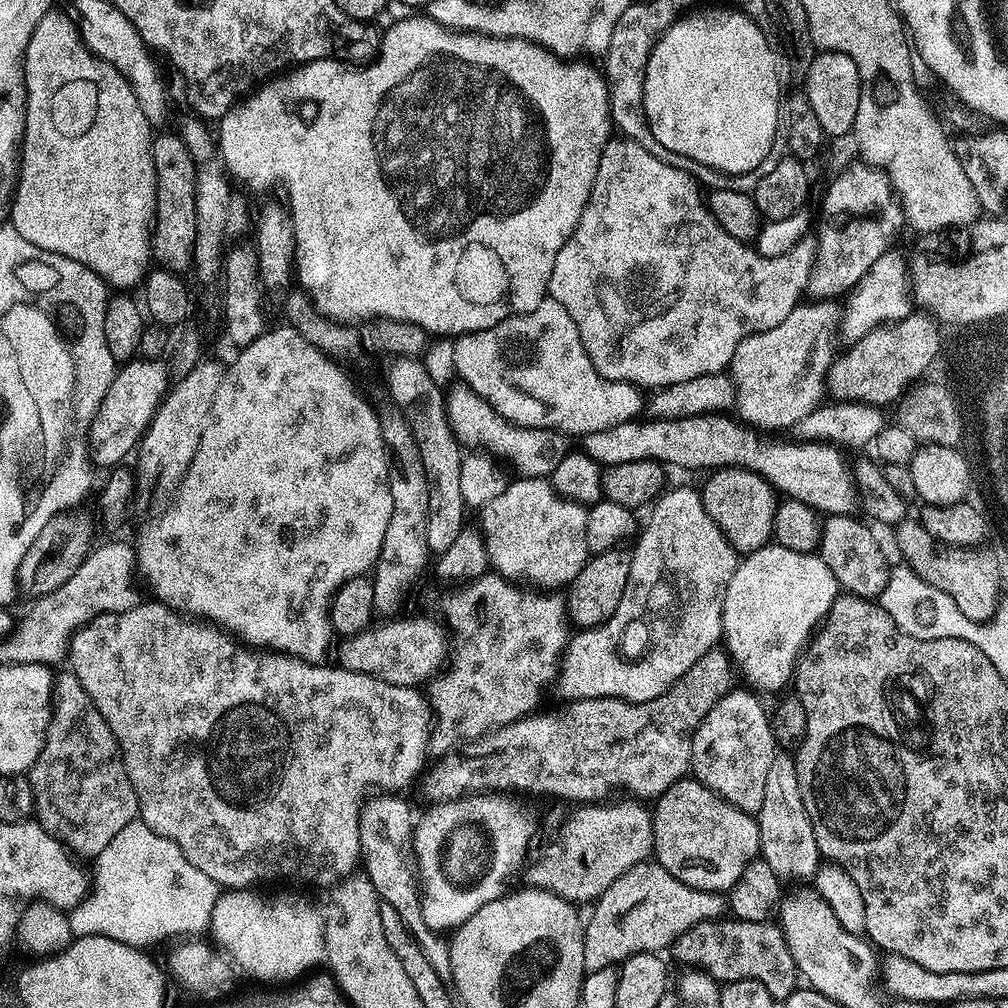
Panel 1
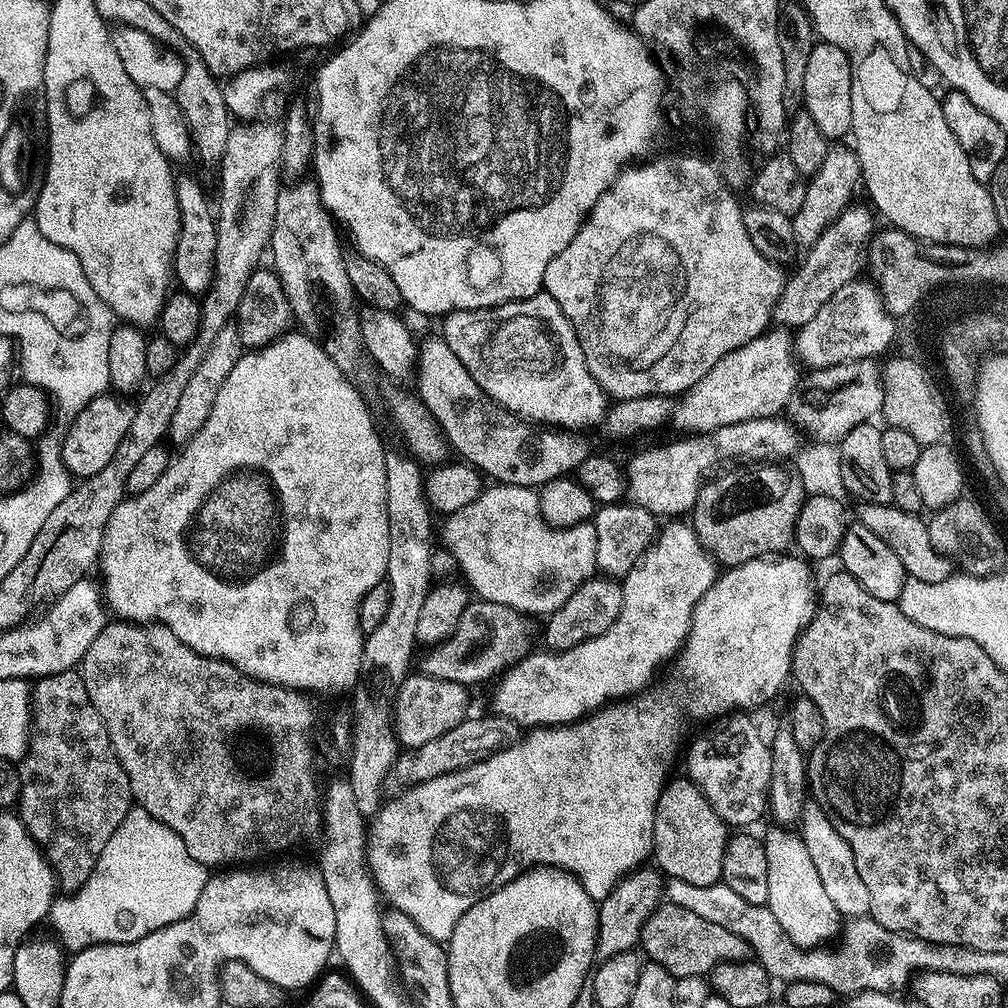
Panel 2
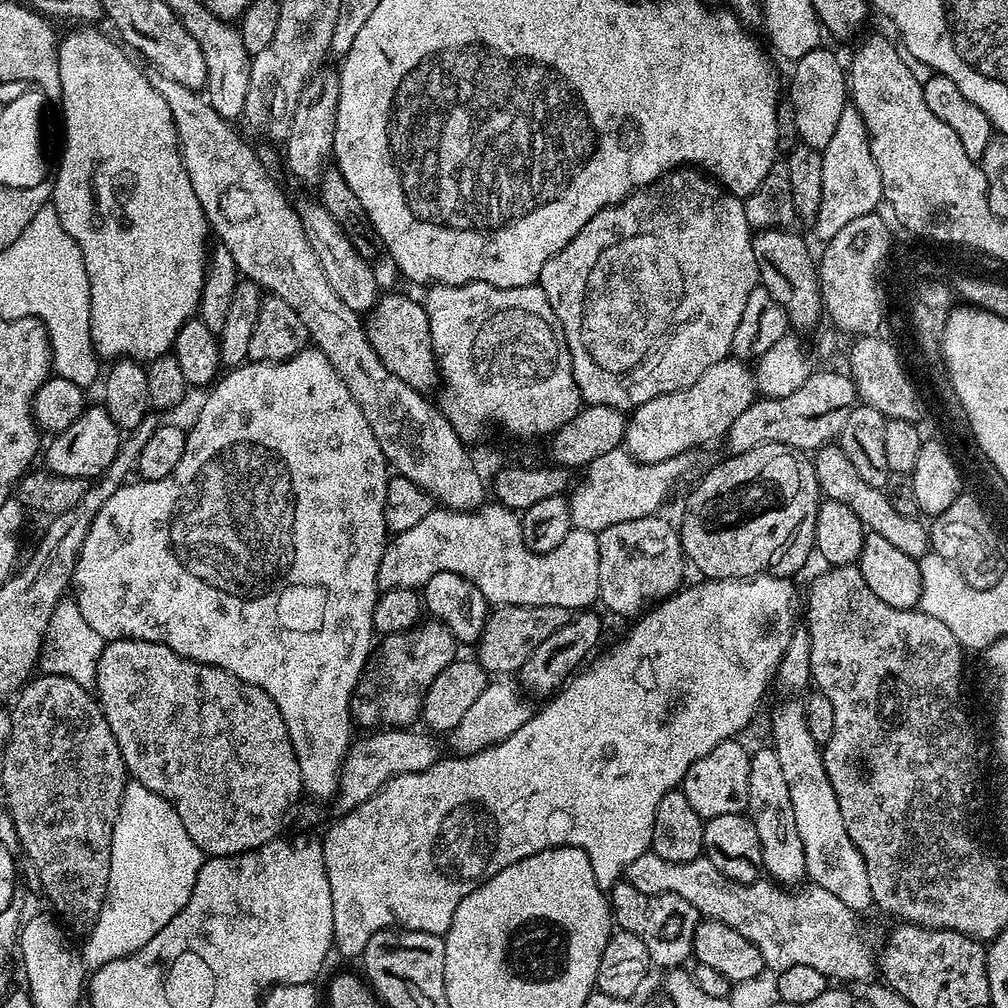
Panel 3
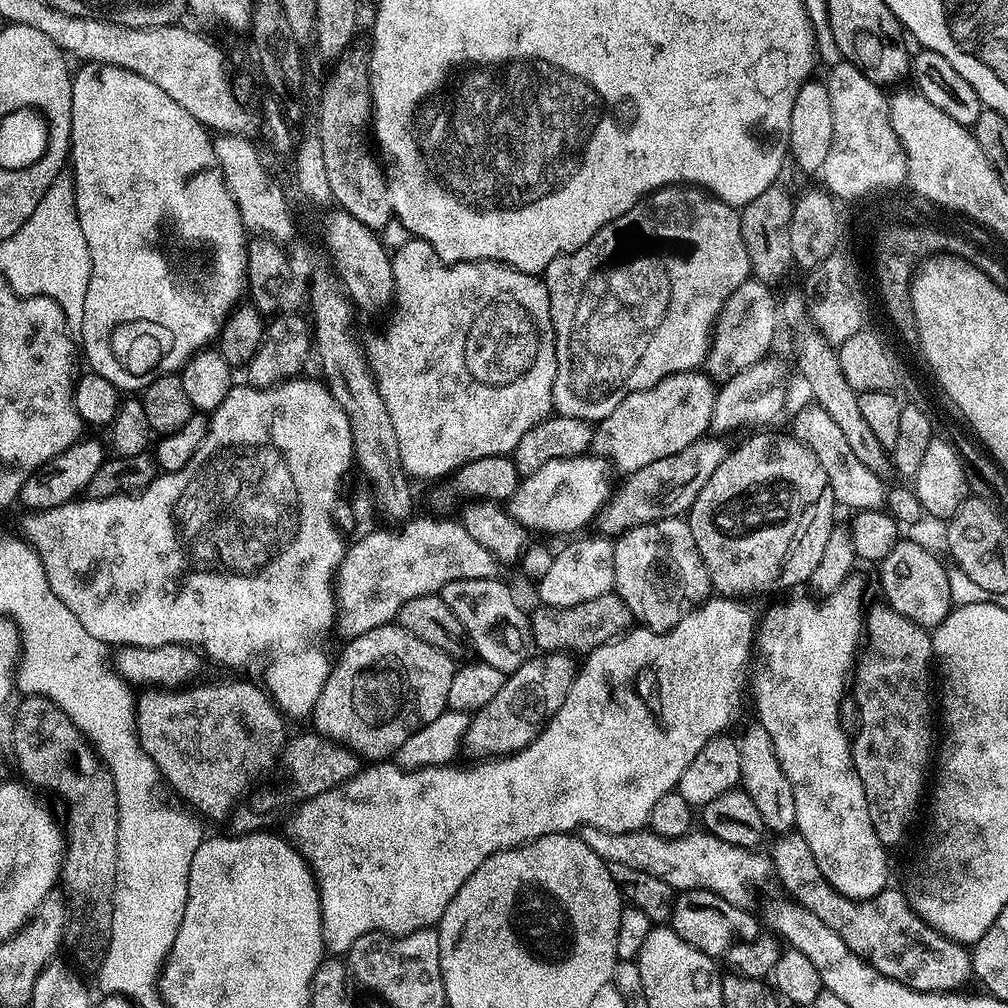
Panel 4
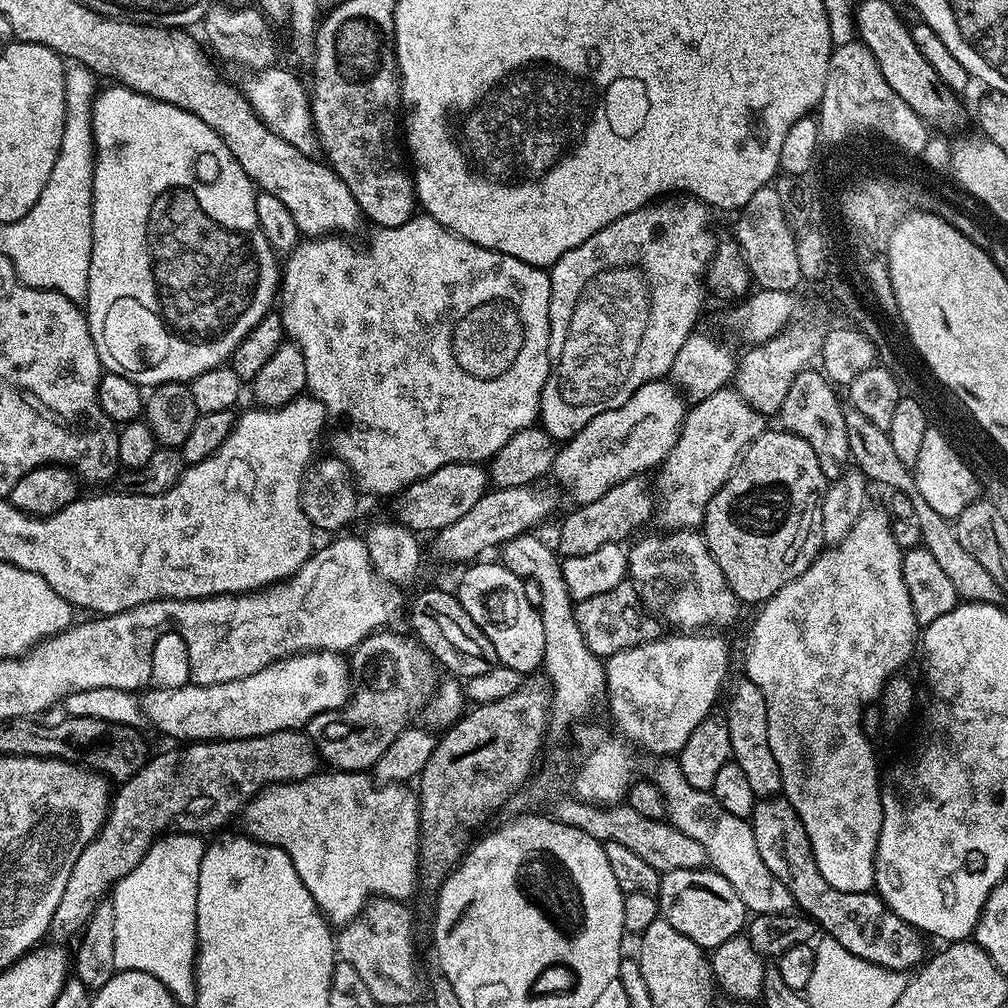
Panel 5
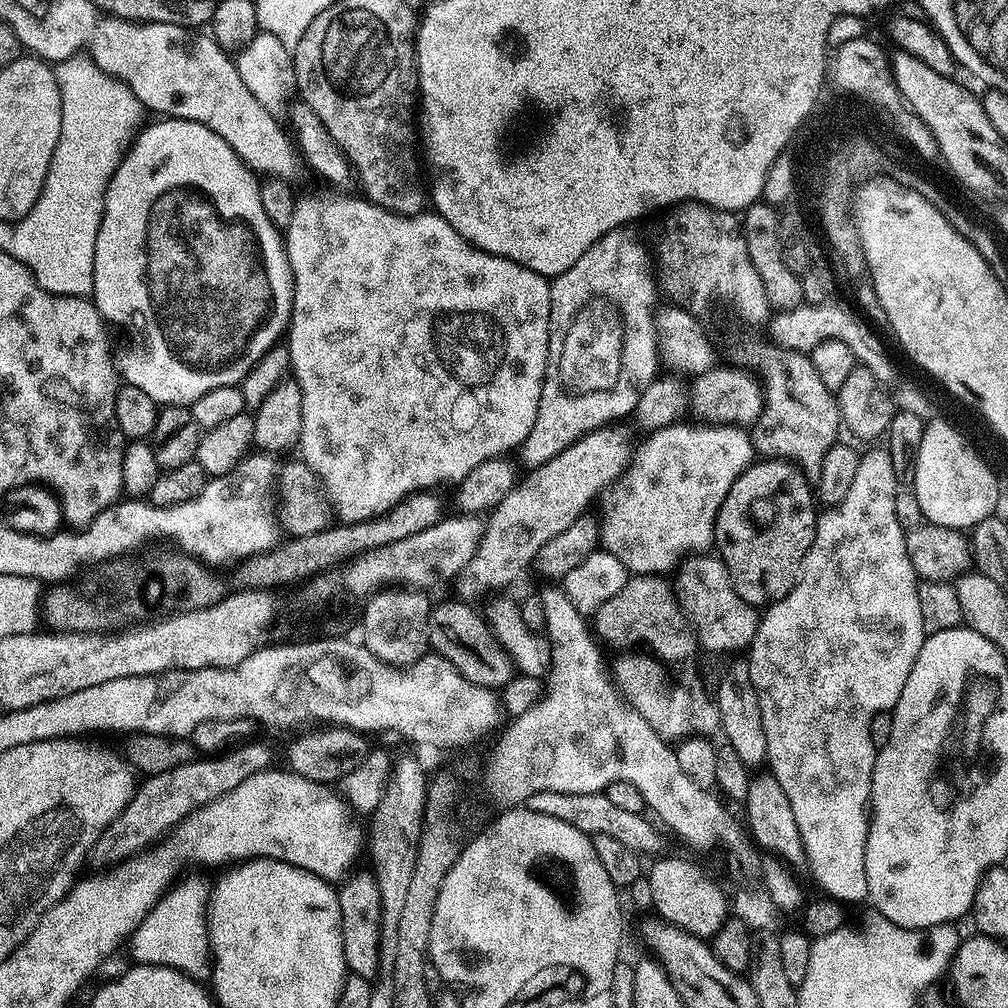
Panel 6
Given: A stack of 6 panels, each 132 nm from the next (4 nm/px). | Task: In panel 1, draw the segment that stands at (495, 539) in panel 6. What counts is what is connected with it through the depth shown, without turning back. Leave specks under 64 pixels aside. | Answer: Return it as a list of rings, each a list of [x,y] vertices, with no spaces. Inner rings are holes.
[[[801,302],[786,314],[786,318],[782,318],[782,322],[778,322],[778,326],[743,340],[738,350],[734,350],[730,365],[730,377],[735,388],[735,415],[758,430],[791,430],[806,418],[806,414],[820,407],[826,392],[828,367],[834,359],[828,328],[833,329],[837,322],[835,303]]]

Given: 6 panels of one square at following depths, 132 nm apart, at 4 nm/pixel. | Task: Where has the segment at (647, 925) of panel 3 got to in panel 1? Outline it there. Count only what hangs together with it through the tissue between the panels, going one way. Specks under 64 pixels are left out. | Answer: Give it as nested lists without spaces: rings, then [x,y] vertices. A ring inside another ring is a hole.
[[[735,918],[704,920],[670,945],[670,953],[688,970],[699,970],[717,982],[757,980],[770,990],[773,1001],[782,1002],[798,987],[796,963],[775,923],[759,924]]]

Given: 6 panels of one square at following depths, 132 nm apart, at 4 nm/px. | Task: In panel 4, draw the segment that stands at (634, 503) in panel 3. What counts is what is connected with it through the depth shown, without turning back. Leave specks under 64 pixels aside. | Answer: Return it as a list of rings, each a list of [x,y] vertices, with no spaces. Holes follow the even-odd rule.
[[[585,454],[582,456],[575,456],[574,458],[554,458],[550,462],[546,462],[546,466],[542,466],[542,470],[534,470],[534,474],[523,477],[520,482],[520,486],[516,493],[512,495],[510,501],[510,515],[514,517],[517,522],[526,530],[540,530],[542,532],[572,532],[568,534],[576,534],[581,530],[579,528],[584,528],[588,523],[595,521],[599,517],[601,510],[604,508],[604,505],[608,503],[610,497],[613,495],[614,486],[612,488],[612,476],[608,473],[608,464],[609,461],[605,457],[598,456],[595,454]]]

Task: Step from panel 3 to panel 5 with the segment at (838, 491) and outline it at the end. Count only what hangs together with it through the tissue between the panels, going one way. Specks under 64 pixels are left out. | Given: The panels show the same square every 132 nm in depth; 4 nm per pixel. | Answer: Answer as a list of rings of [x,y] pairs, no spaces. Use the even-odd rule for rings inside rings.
[[[812,371],[799,372],[790,390],[786,390],[786,402],[782,402],[778,413],[779,427],[785,432],[802,438],[812,447],[825,481],[831,482],[840,479],[849,467],[848,438],[850,433],[848,423],[844,420],[845,409],[840,408],[840,400],[836,397],[837,389],[833,387],[823,371]]]

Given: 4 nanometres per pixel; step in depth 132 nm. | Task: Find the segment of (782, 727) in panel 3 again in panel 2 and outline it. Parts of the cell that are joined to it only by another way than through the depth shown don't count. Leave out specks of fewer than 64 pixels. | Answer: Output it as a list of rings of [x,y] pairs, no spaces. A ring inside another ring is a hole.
[[[805,803],[803,812],[798,817],[798,831],[806,842],[806,850],[810,850],[810,859],[818,870],[818,878],[822,878],[822,887],[841,917],[867,916],[870,913],[870,893],[862,883],[862,877],[858,875],[858,866],[854,866],[854,854],[846,838],[842,838],[833,817],[817,804]]]

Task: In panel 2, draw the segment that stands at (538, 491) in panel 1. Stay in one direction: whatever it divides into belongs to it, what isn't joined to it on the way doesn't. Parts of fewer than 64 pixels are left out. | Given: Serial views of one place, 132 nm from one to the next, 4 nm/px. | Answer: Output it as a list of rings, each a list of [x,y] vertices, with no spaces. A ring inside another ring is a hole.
[[[502,483],[492,487],[496,488],[485,487],[474,502],[462,506],[457,512],[447,513],[445,520],[448,521],[440,532],[444,548],[456,559],[467,587],[479,599],[498,602],[533,617],[547,617],[559,610],[574,590],[597,575],[598,534],[595,523],[551,528],[540,517],[540,501],[534,498],[533,489]]]

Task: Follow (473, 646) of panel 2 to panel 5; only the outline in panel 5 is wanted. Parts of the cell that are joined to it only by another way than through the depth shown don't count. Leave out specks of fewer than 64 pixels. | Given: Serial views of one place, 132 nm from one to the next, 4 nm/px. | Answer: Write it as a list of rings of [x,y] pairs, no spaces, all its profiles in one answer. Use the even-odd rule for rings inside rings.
[[[628,582],[614,586],[614,590],[608,590],[606,594],[579,601],[575,605],[574,611],[578,630],[582,632],[586,646],[601,658],[625,652],[636,648],[639,644],[647,644],[653,640],[661,639],[662,636],[661,621],[645,611],[637,597],[635,588]]]

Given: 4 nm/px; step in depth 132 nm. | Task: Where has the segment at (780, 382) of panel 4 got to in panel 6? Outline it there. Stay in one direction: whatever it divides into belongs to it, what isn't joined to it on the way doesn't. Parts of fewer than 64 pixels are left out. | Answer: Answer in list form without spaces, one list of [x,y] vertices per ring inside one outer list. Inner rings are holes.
[[[681,422],[657,428],[644,445],[635,449],[627,472],[612,485],[608,509],[602,515],[600,544],[603,551],[614,554],[632,574],[665,574],[685,558],[704,554],[713,547],[712,531],[716,515],[730,494],[730,486],[754,460],[751,435],[743,427],[730,424]]]

